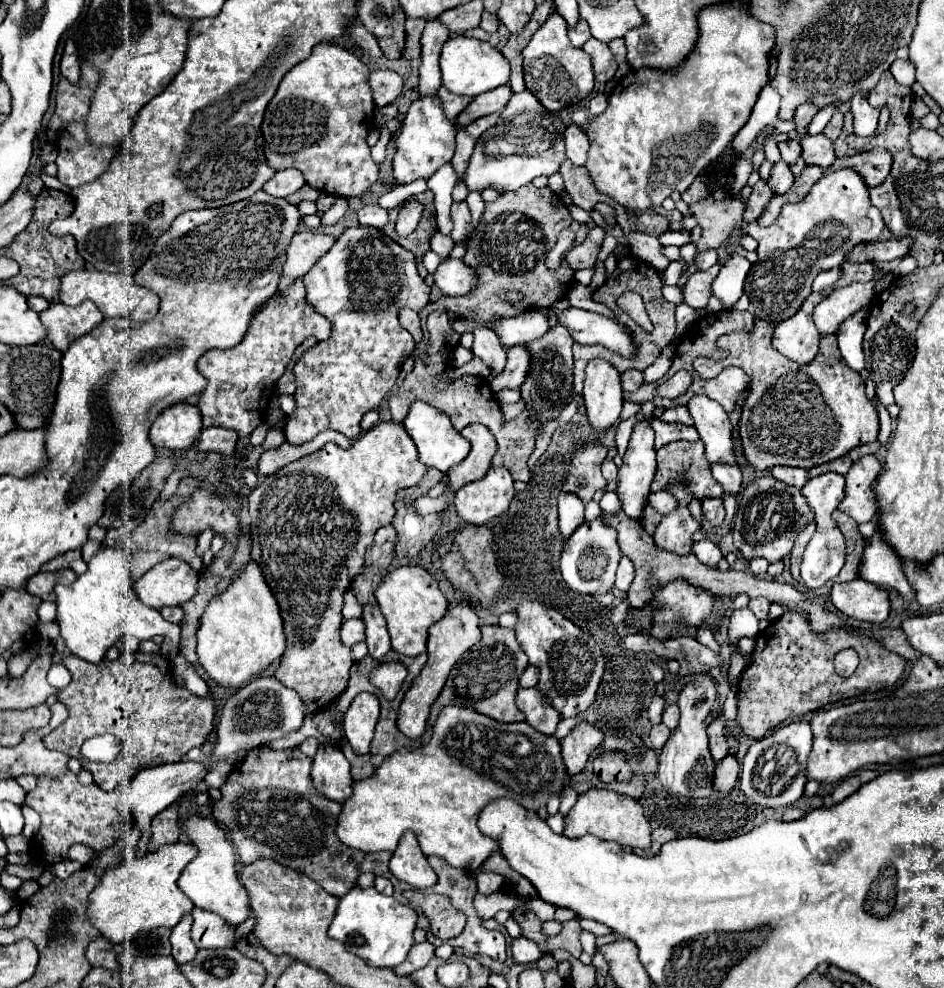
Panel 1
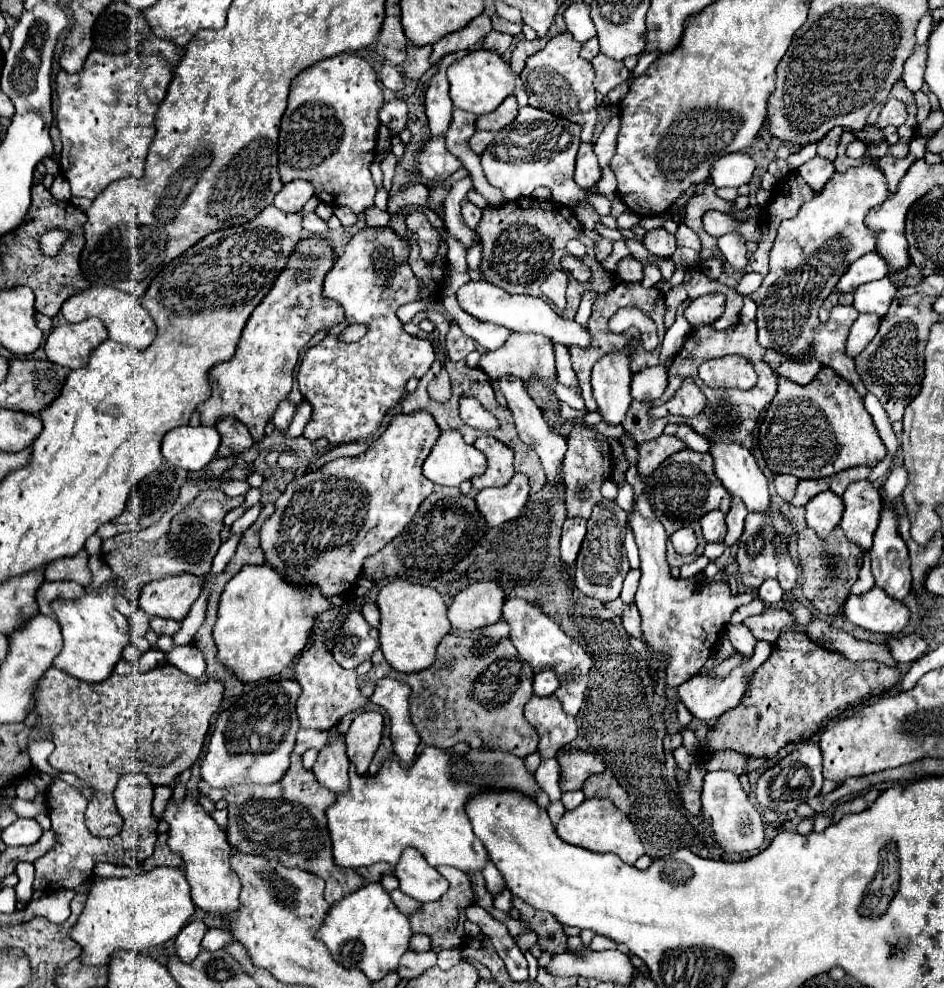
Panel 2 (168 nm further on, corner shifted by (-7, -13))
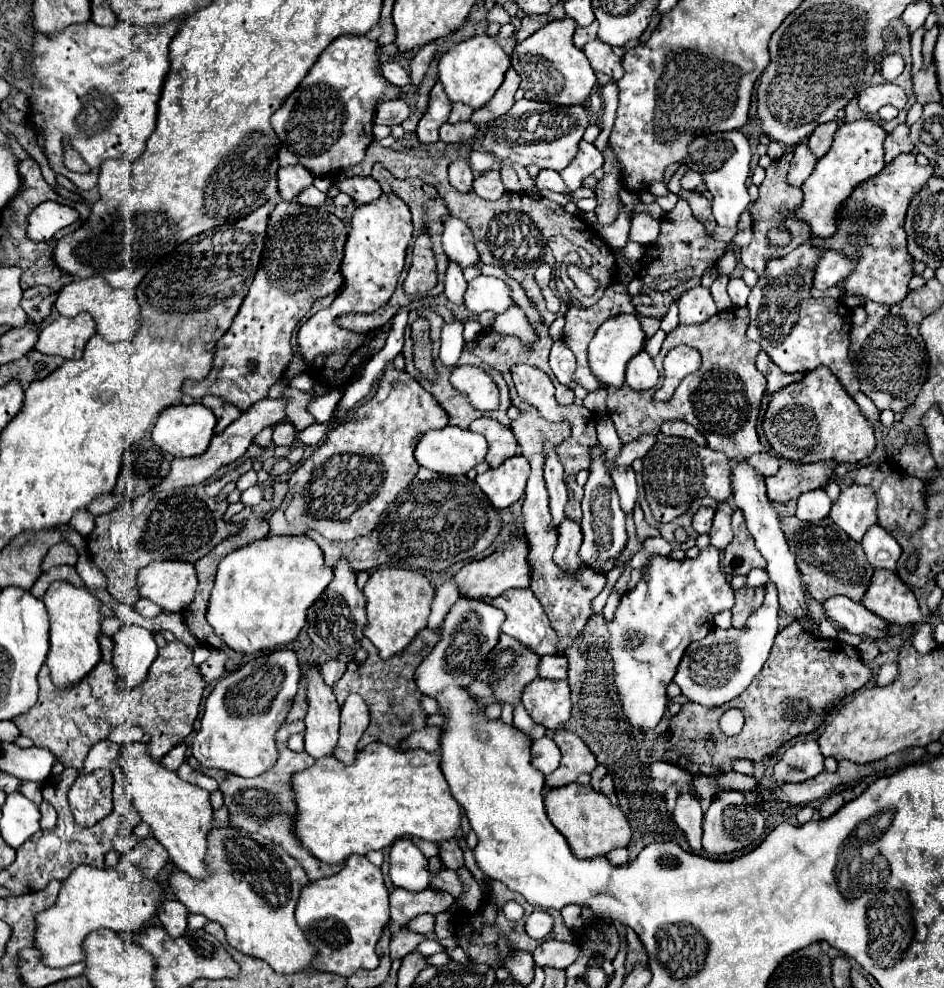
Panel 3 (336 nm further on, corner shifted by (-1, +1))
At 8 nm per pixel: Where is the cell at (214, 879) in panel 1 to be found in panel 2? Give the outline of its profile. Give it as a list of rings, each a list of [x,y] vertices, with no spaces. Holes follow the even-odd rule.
[[[189,799],[181,805],[173,805],[171,801],[165,807],[163,821],[169,823],[169,847],[183,857],[187,881],[191,885],[191,899],[193,903],[203,909],[205,913],[213,915],[229,915],[239,911],[239,893],[241,883],[235,871],[231,871],[231,845],[227,843],[225,831],[211,819],[205,809]]]

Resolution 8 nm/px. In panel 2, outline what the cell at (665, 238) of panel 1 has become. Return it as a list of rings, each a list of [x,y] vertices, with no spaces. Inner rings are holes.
[[[665,229],[647,231],[647,235],[643,237],[643,245],[657,257],[671,257],[677,249],[675,237],[671,233],[667,233]]]

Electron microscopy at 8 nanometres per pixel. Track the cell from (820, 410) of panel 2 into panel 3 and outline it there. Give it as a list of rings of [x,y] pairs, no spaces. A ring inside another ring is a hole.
[[[825,367],[805,373],[799,383],[777,391],[763,419],[765,435],[779,457],[797,463],[837,461],[859,463],[875,449],[875,433],[871,423],[861,415],[857,403],[845,393],[837,377]]]

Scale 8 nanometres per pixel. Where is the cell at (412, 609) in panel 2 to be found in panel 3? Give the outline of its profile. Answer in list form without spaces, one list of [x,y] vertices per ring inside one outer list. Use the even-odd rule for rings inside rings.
[[[381,567],[371,573],[363,591],[367,597],[367,625],[363,635],[379,649],[381,657],[389,659],[393,653],[403,651],[415,639],[417,631],[425,629],[435,589],[429,579],[417,571]]]

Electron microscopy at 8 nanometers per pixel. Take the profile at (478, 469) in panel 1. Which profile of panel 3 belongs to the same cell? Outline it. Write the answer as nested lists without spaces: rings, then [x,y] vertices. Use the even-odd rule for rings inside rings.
[[[487,417],[475,419],[469,429],[487,439],[489,453],[487,453],[485,461],[491,467],[499,467],[505,459],[519,453],[519,443],[517,443],[513,431],[507,425],[501,425],[499,421],[493,421],[493,419],[487,419]]]

